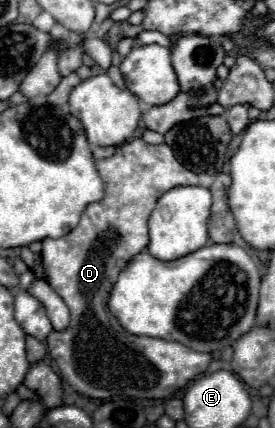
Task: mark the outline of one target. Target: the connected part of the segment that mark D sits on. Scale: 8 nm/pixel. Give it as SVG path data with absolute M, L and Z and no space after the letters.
M142 138L118 146L112 158L96 160L96 168L100 178L104 180L104 192L106 192L104 200L90 204L84 210L80 224L74 230L70 230L66 236L42 240L42 266L44 266L46 280L56 290L56 294L62 300L66 300L66 306L70 308L68 328L60 332L54 330L52 334L48 334L48 350L50 356L56 360L56 364L60 366L62 378L76 392L82 392L88 398L100 398L100 400L110 400L114 396L146 398L146 400L170 398L180 388L184 388L190 380L194 380L198 374L206 372L212 356L194 352L178 342L130 334L108 310L108 298L114 282L118 280L120 270L130 260L130 254L138 254L142 248L148 246L148 216L152 214L156 200L164 192L172 190L174 186L198 184L198 176L174 158L174 152L168 144L154 146L154 144L146 144Z

